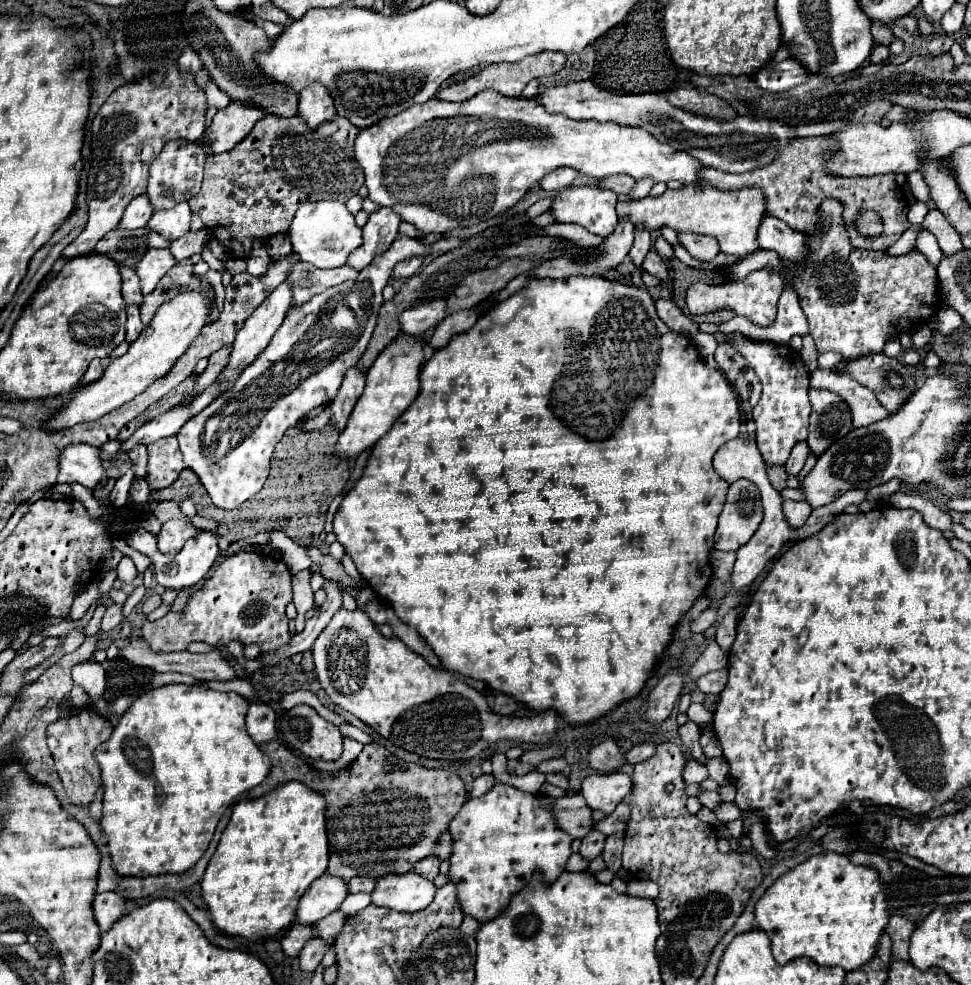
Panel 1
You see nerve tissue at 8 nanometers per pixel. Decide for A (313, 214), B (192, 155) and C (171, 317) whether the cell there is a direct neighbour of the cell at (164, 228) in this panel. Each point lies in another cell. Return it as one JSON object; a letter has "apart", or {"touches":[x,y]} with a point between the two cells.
{"A":"apart","B":{"touches":[171,207]},"C":"apart"}

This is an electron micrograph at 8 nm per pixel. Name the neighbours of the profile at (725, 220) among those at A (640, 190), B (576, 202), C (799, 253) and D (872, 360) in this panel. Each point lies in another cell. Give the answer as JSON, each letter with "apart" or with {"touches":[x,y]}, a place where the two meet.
{"A":{"touches":[639,199]},"B":{"touches":[616,211]},"C":{"touches":[756,232]},"D":"apart"}

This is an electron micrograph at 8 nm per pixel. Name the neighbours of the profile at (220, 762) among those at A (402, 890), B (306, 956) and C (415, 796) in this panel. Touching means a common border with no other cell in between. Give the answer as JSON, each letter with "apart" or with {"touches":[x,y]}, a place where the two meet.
{"A":"apart","B":"apart","C":{"touches":[266,775]}}

